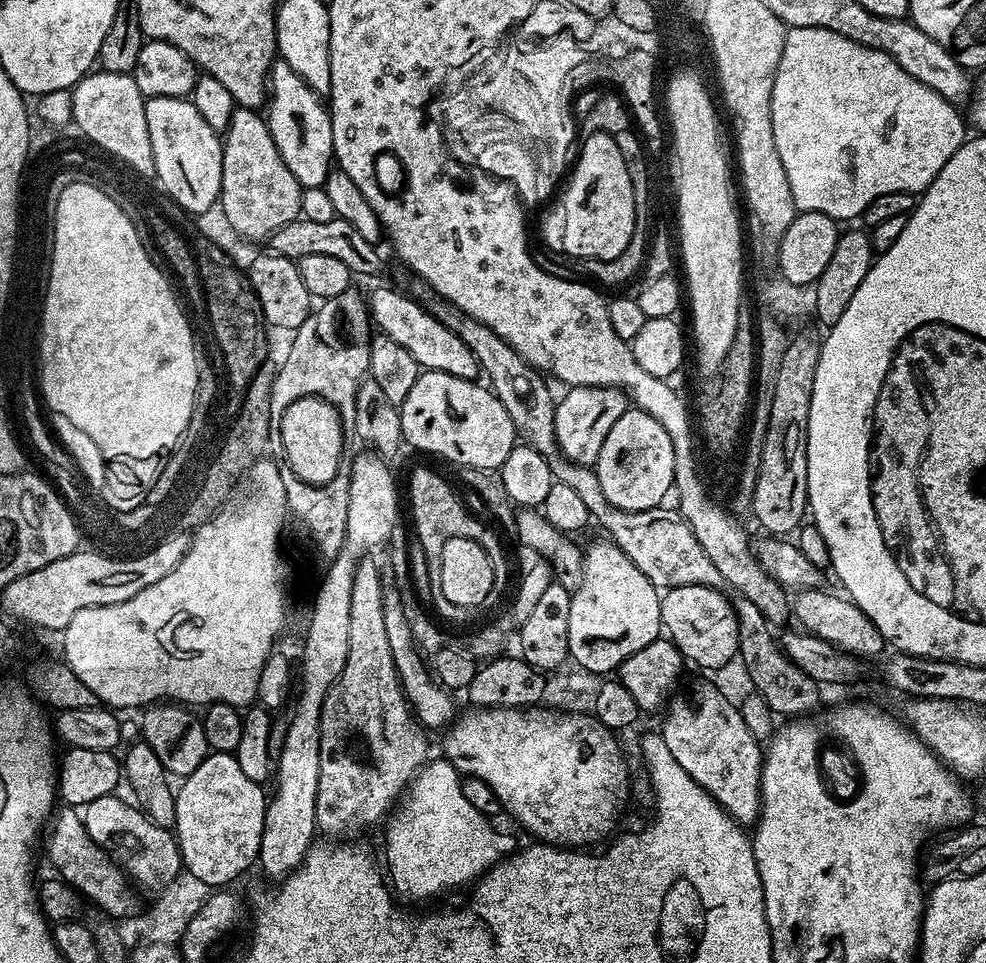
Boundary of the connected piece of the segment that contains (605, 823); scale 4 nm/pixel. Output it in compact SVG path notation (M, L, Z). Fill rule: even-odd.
M547 706L476 708L471 711L466 713L465 716L463 713L447 729L446 735L448 737L444 740L443 755L452 761L457 772L465 777L473 776L474 779L489 784L492 787L493 794L500 799L501 806L532 835L532 838L565 850L584 850L589 847L591 840L596 840L596 836L604 836L604 832L608 832L608 828L612 828L612 820L616 820L616 812L620 812L620 772L625 772L629 768L625 749L622 744L620 748L619 742L616 741L617 733L613 729L597 720L595 715L582 712L557 712Z

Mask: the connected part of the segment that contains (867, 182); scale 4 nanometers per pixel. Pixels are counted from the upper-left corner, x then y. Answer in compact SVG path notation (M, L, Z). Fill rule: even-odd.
M806 26L805 28L788 28L784 34L784 49L782 58L778 62L778 70L774 78L774 90L772 91L772 125L774 126L774 146L778 146L778 158L782 158L782 170L786 170L786 178L790 182L790 194L794 198L794 206L797 213L817 212L826 214L830 219L837 222L852 220L863 217L866 206L874 202L882 194L898 194L910 192L913 194L923 193L938 178L938 170L954 158L954 154L965 142L966 120L961 109L951 104L942 94L930 90L918 78L906 74L898 62L890 54L882 50L874 50L870 46L862 46L834 30Z

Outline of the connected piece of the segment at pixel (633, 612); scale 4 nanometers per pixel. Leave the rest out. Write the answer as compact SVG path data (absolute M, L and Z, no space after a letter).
M603 539L583 549L584 573L570 602L568 654L586 670L612 674L630 654L638 654L642 646L661 639L662 596L616 543Z

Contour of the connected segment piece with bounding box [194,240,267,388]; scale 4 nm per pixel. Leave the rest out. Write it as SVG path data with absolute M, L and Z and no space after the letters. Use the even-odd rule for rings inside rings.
M195 241L194 253L204 289L206 320L212 327L212 336L216 339L217 346L220 347L220 356L224 359L225 370L228 371L227 383L240 388L240 384L250 383L263 360L267 358L267 327L258 294L254 294L254 286L243 271L239 272L234 265L220 260L224 252L214 241Z

